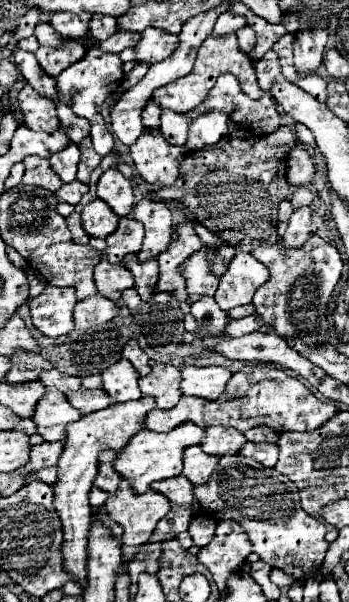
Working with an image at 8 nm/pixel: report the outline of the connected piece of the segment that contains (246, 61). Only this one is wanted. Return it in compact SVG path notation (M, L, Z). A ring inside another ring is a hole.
M227 34L227 36L221 36L221 38L215 38L215 36L209 36L201 48L199 48L199 54L197 54L197 60L195 60L195 66L191 70L191 74L175 80L175 82L169 82L161 88L157 88L153 92L153 102L157 106L161 106L163 110L173 110L173 112L189 112L193 110L195 106L199 106L209 90L213 88L215 80L219 74L223 72L231 72L233 76L235 74L247 74L247 72L255 72L255 64L251 62L251 58L239 48L237 44L237 36L235 34Z

